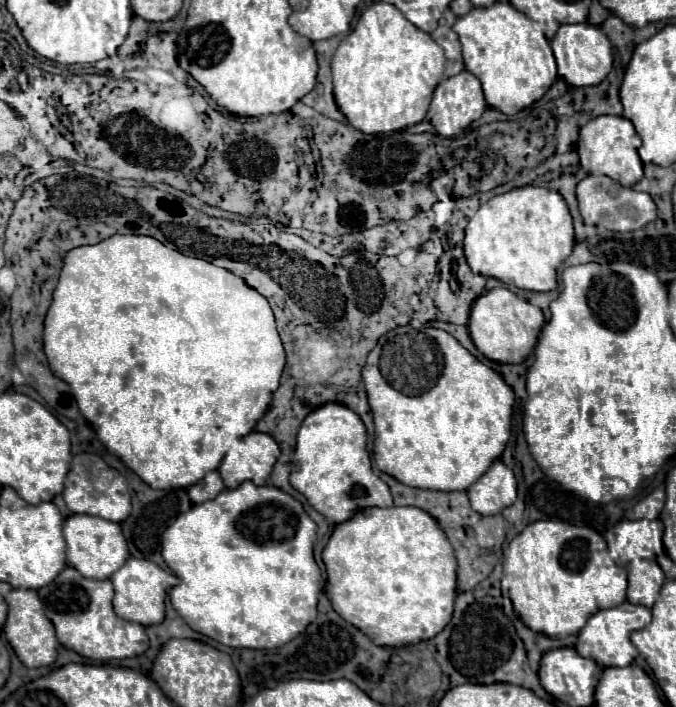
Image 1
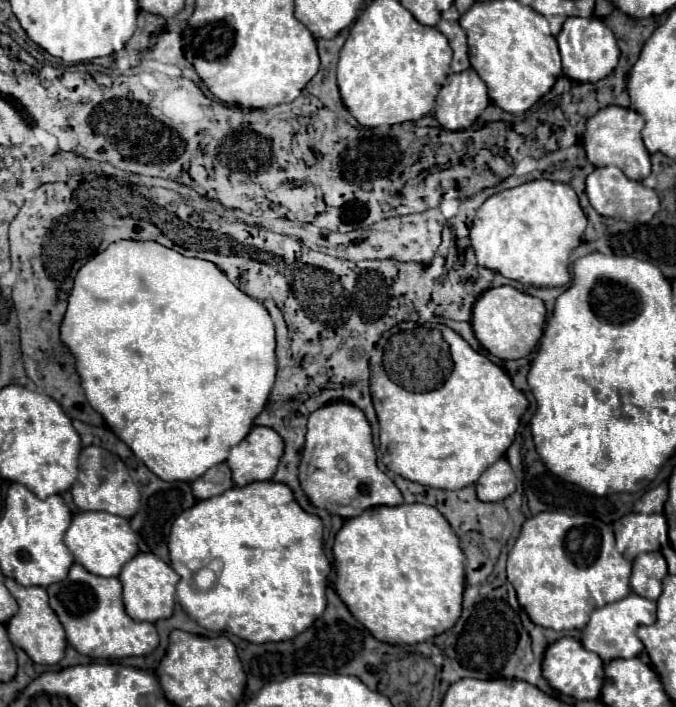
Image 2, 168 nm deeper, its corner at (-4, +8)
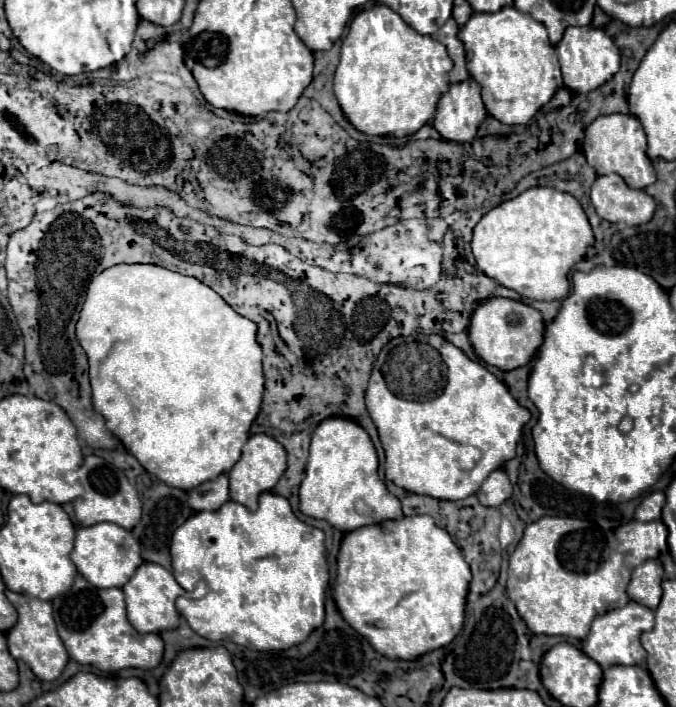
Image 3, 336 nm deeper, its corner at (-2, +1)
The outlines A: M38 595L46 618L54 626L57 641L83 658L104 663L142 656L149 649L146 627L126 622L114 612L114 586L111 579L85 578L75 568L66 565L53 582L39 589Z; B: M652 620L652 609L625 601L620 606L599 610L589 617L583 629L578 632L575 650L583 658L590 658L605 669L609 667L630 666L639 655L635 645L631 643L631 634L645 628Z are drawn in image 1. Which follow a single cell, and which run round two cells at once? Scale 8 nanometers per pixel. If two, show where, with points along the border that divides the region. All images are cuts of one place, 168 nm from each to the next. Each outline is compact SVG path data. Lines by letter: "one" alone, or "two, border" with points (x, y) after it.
A: one
B: one

